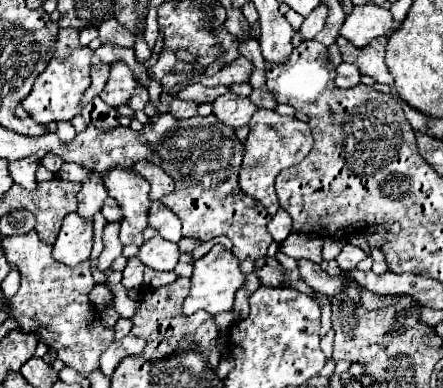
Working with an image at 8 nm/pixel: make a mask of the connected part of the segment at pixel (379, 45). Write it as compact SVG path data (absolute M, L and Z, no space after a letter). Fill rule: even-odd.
M339 36L336 44L339 47L343 62L357 65L361 75L368 75L376 82L384 82L384 84L392 86L392 76L384 64L386 38L376 38L368 46L357 48L347 39Z

